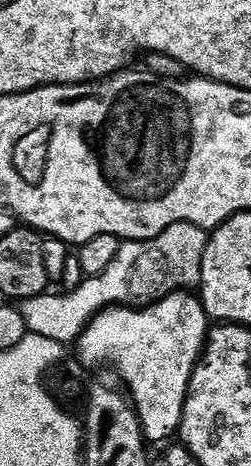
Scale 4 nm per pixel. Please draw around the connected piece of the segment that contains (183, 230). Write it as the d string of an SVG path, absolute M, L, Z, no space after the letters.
M192 223L169 225L165 233L152 239L123 241L117 257L105 273L84 278L83 284L68 295L44 293L18 300L17 306L32 335L49 337L64 345L74 344L91 320L109 307L139 307L169 297L174 291L187 291L200 286L201 261L205 257L208 232Z

